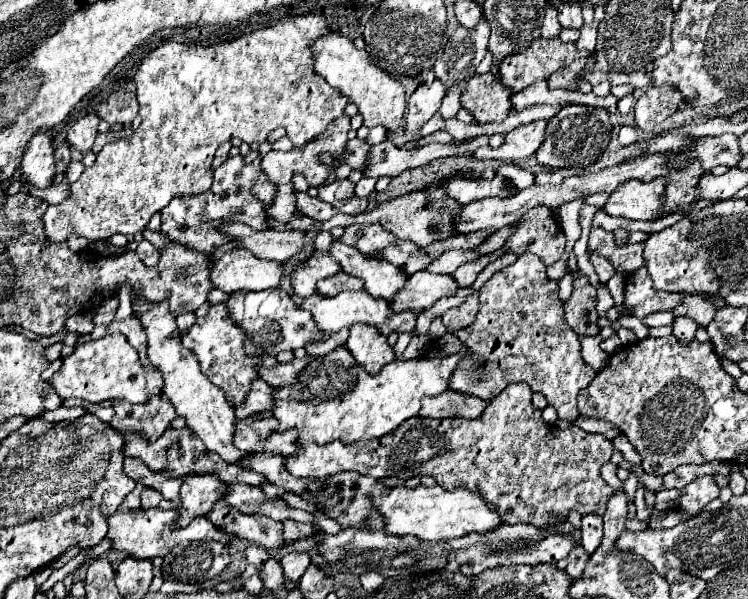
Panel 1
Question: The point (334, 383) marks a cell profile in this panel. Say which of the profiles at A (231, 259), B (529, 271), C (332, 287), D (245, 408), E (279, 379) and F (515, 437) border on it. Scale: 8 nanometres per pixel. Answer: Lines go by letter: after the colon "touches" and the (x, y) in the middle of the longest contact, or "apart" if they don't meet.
A: apart
B: touches (448, 355)
C: apart
D: touches (274, 399)
E: touches (297, 376)
F: touches (359, 439)

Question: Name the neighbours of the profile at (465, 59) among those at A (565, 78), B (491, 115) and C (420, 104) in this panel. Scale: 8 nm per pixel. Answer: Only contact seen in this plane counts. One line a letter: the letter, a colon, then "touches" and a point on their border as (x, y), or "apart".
A: apart
B: touches (463, 88)
C: touches (444, 93)

